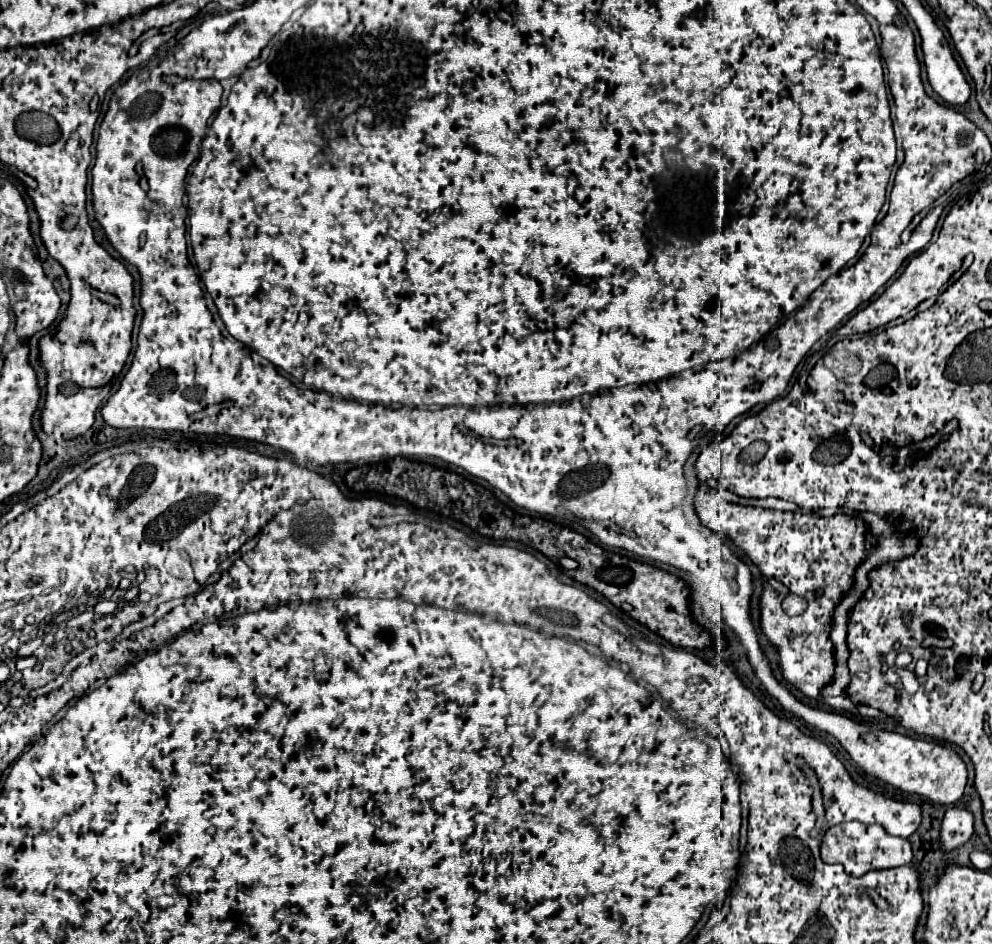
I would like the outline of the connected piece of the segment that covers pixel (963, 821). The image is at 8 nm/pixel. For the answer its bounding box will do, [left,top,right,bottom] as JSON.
[940,808,974,854]

